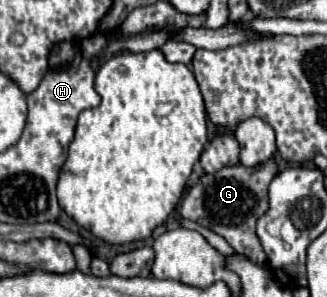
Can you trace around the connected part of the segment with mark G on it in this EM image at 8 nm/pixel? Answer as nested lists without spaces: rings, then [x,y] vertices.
[[[267,160],[265,164],[259,164],[255,168],[235,164],[235,166],[225,166],[217,174],[203,174],[197,180],[197,184],[185,194],[179,214],[185,220],[211,228],[213,232],[223,236],[235,252],[245,254],[249,260],[265,266],[267,256],[255,234],[255,222],[269,208],[267,186],[275,174],[277,174],[277,166],[273,160]]]

